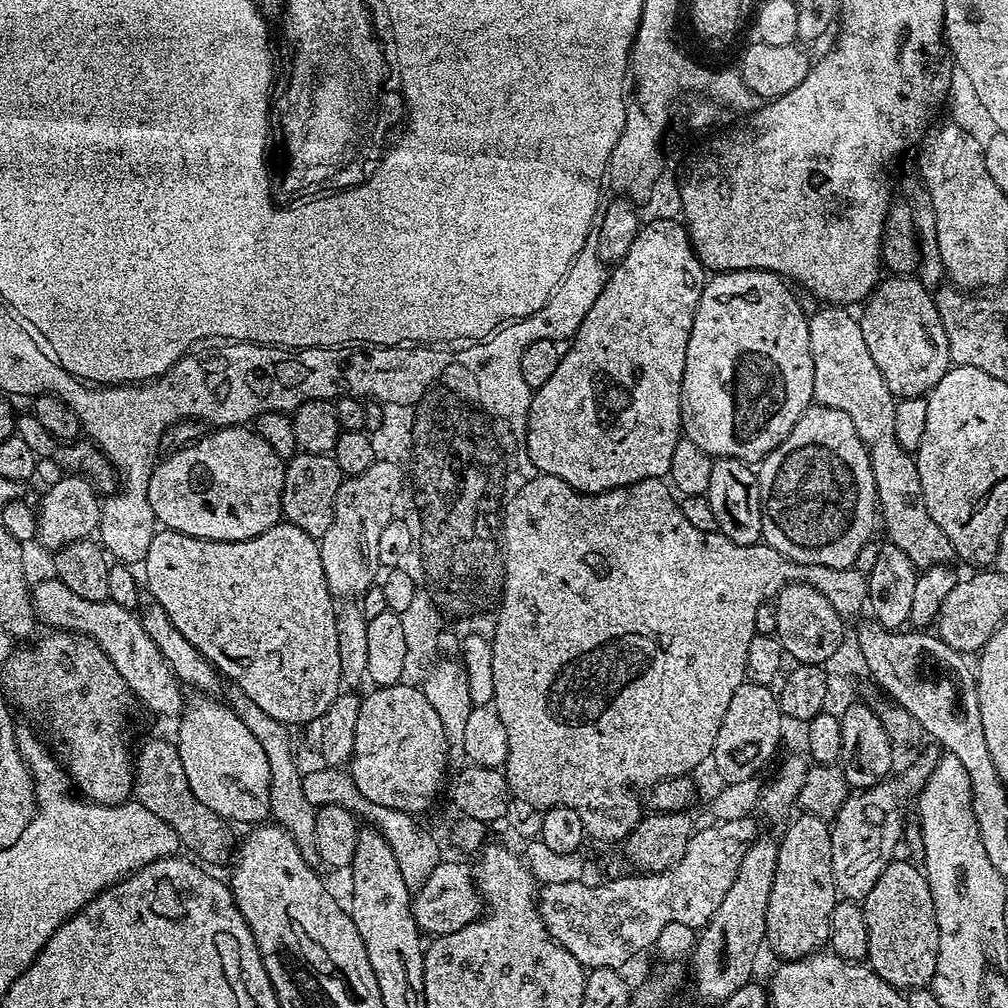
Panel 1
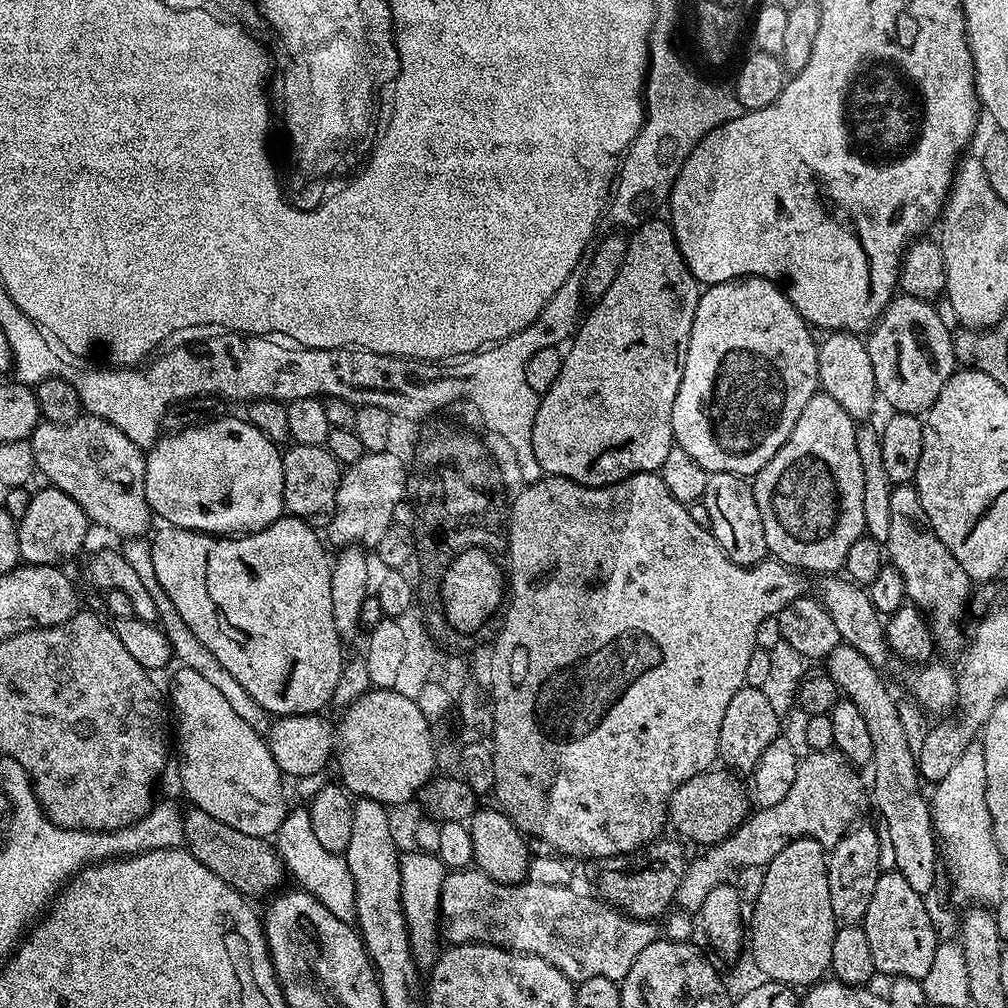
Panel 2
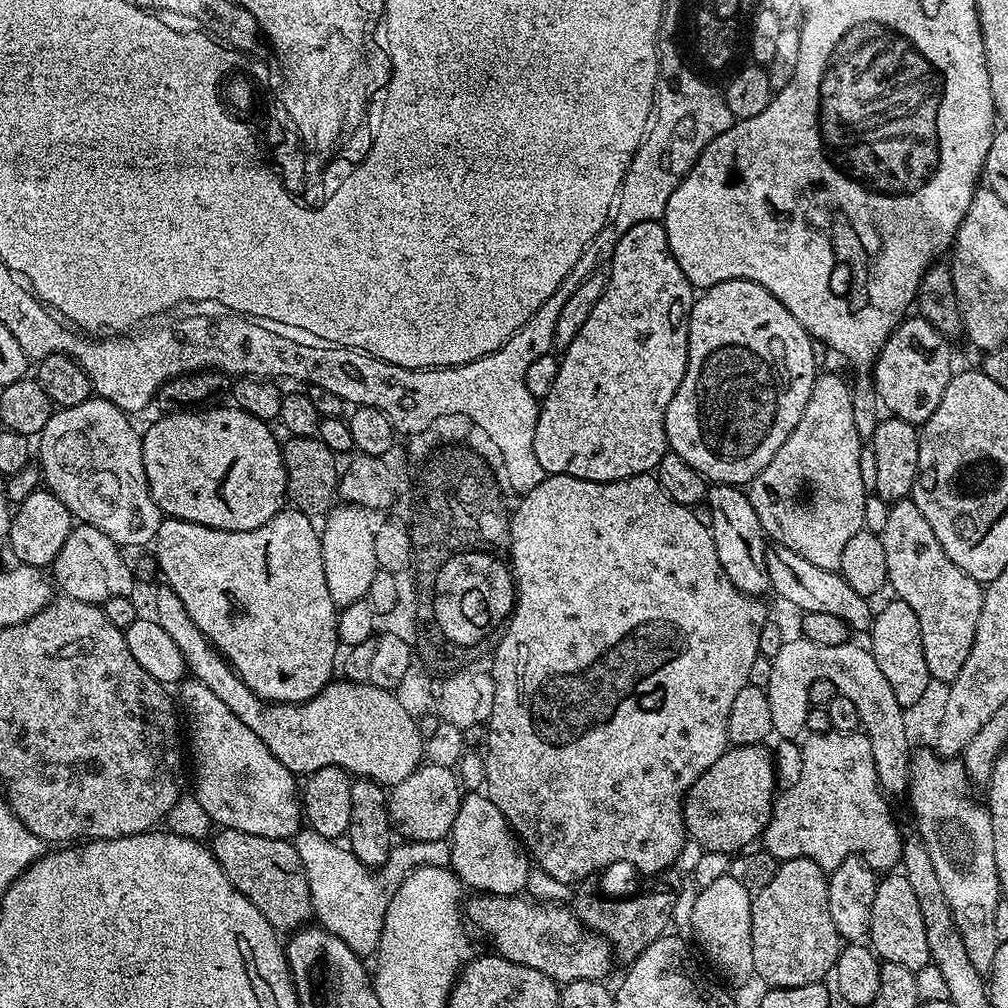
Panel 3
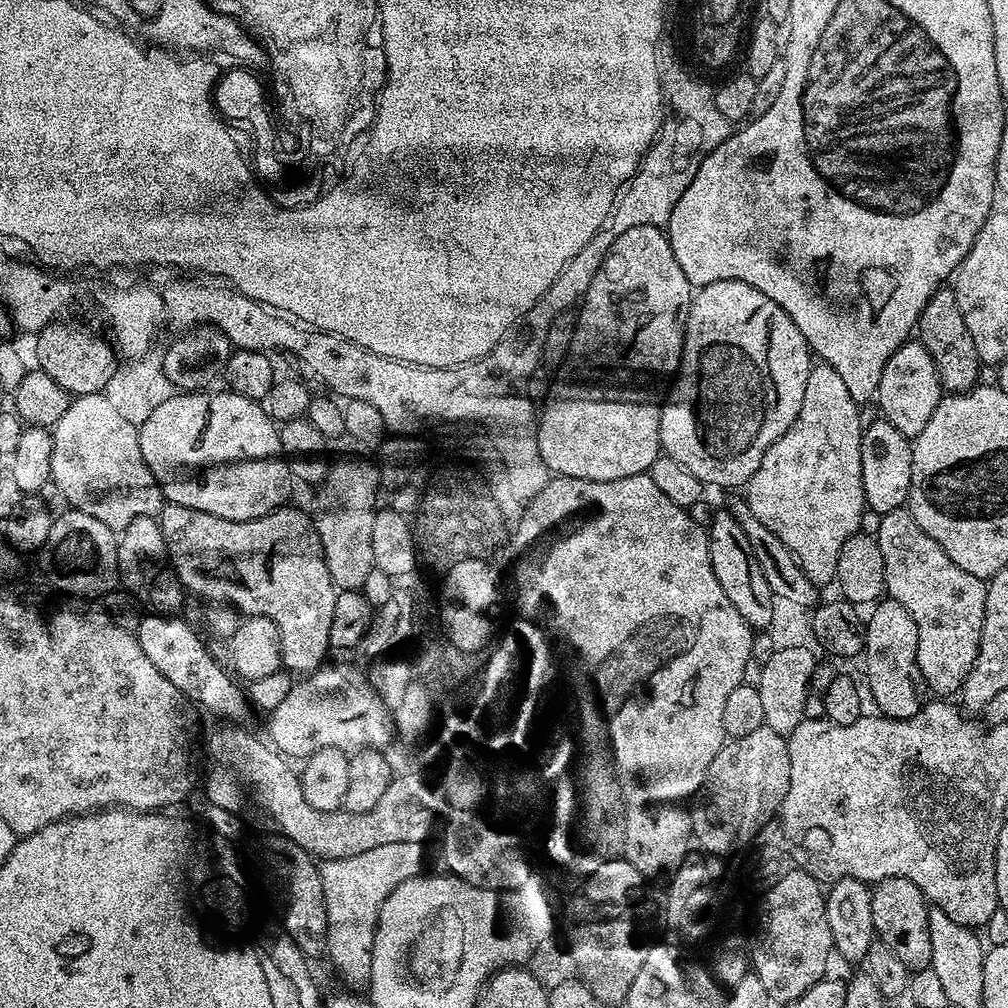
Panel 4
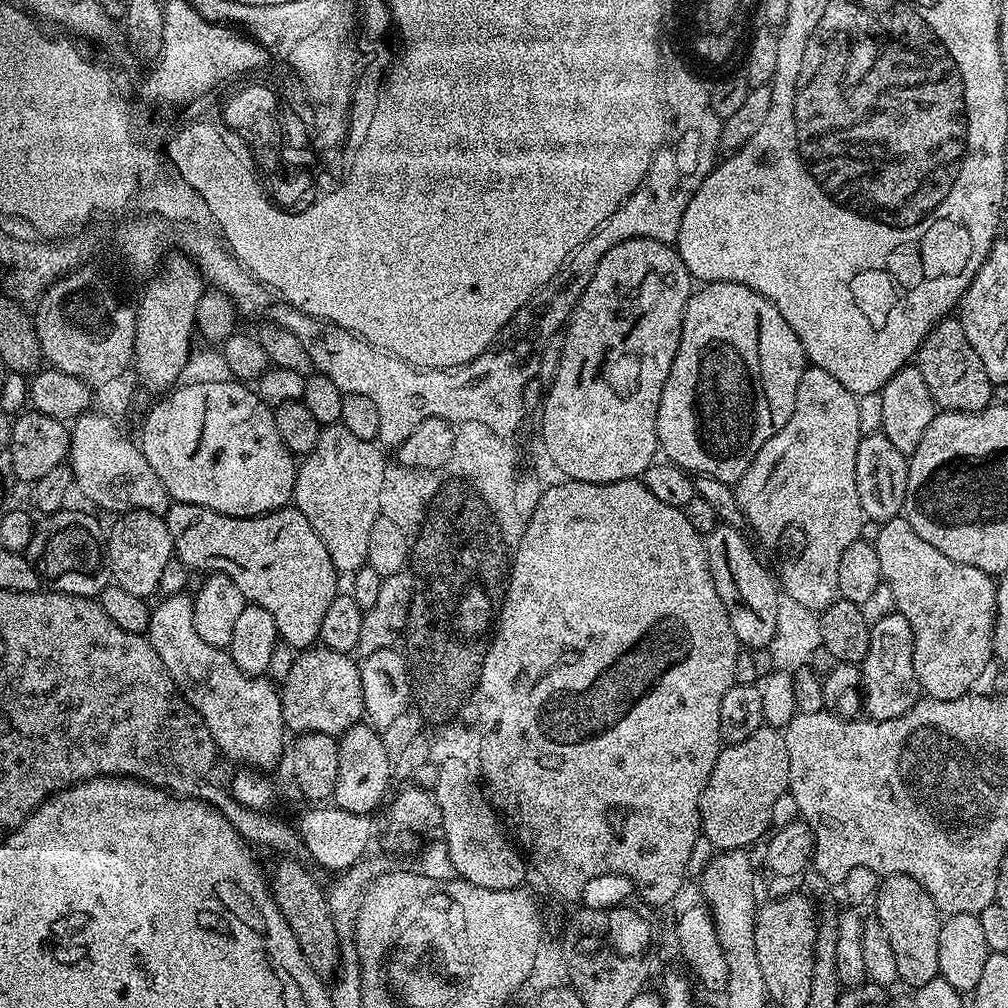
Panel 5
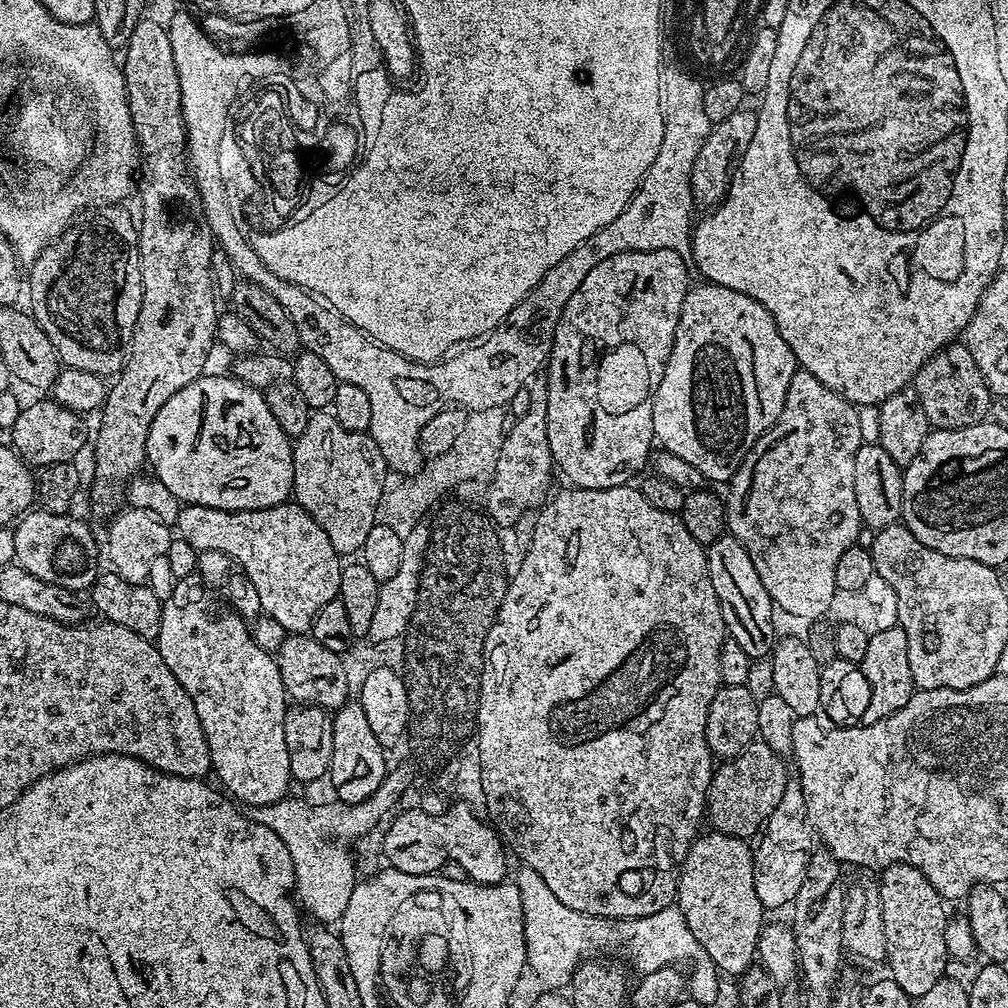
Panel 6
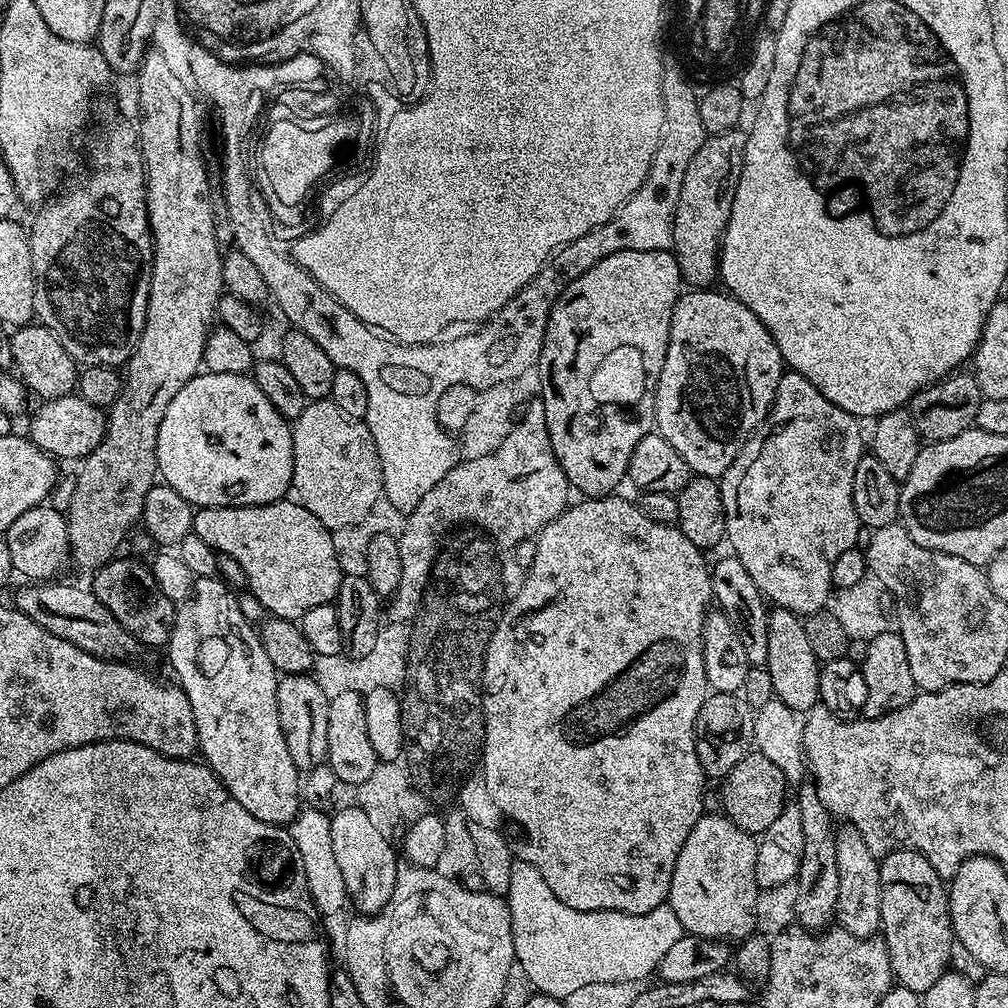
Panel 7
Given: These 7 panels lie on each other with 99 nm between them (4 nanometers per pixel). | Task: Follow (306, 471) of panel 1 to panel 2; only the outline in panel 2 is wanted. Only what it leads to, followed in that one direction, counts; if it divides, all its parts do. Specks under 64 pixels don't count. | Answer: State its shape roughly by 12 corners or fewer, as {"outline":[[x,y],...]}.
{"outline":[[325,445],[282,452],[287,515],[326,526],[342,465]]}

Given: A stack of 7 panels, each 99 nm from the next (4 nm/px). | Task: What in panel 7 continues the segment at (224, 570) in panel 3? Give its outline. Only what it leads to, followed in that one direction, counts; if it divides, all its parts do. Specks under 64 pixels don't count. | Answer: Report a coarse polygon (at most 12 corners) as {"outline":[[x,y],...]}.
{"outline":[[295,499],[196,508],[268,614],[335,601],[332,532]]}

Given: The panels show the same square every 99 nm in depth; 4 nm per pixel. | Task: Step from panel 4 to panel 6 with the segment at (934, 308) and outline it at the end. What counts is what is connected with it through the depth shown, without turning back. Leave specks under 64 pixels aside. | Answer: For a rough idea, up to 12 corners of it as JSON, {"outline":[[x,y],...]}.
{"outline":[[962,342],[947,344],[914,381],[937,428],[985,423],[992,392]]}

